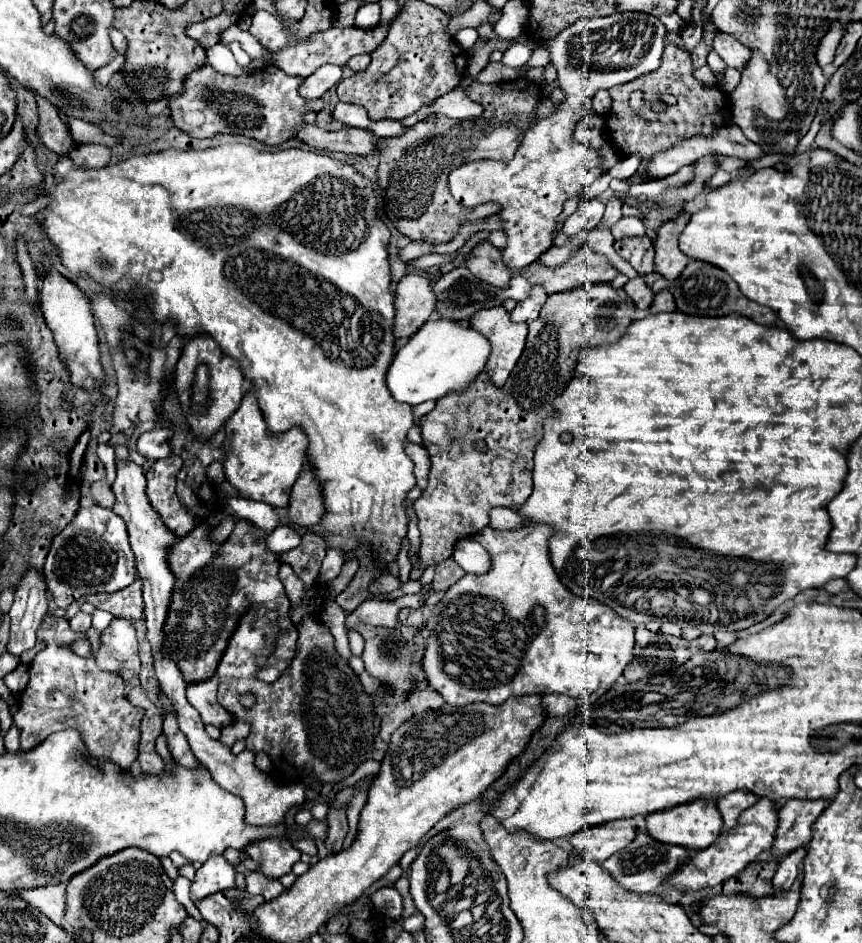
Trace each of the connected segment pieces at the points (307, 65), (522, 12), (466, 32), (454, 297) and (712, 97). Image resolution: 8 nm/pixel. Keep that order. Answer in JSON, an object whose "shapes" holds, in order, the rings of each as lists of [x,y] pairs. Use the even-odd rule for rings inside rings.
{"shapes":[[[[231,25],[229,29],[225,29],[221,33],[221,43],[223,45],[229,45],[231,41],[239,41],[241,47],[247,51],[247,55],[251,55],[251,59],[263,59],[265,63],[273,63],[275,67],[283,69],[287,75],[297,75],[297,77],[309,77],[313,71],[317,71],[321,65],[327,65],[327,63],[333,63],[333,65],[339,65],[339,67],[345,67],[347,61],[353,57],[353,55],[359,55],[359,53],[371,53],[387,35],[387,25],[383,27],[373,27],[373,29],[359,29],[359,27],[331,27],[323,33],[317,33],[315,37],[311,37],[311,41],[305,41],[305,43],[299,43],[299,45],[287,45],[287,49],[279,51],[279,53],[271,53],[271,51],[265,51],[259,41],[255,41],[255,37],[247,31],[241,31],[237,25]]],[[[509,1],[503,9],[501,9],[501,19],[493,25],[493,31],[495,31],[495,37],[493,39],[479,39],[471,49],[469,53],[473,55],[477,45],[481,41],[511,41],[511,39],[517,39],[521,33],[523,33],[523,25],[527,23],[527,17],[529,17],[529,7],[525,1]]],[[[461,29],[461,31],[455,33],[455,41],[457,41],[463,49],[469,49],[477,39],[479,39],[477,29]]],[[[457,267],[449,273],[445,273],[439,281],[435,281],[433,289],[435,289],[435,295],[437,295],[437,313],[439,317],[451,317],[451,319],[469,319],[473,313],[481,311],[481,309],[487,309],[487,307],[495,307],[495,305],[501,305],[505,299],[517,299],[517,301],[523,301],[529,291],[531,291],[531,283],[527,279],[527,275],[523,275],[521,271],[515,271],[513,273],[513,279],[511,279],[511,285],[507,289],[499,289],[499,287],[493,287],[493,285],[487,285],[487,283],[481,283],[467,267]]],[[[667,43],[665,45],[665,53],[663,53],[663,65],[653,71],[647,73],[643,77],[637,77],[635,81],[629,81],[625,85],[617,85],[611,87],[611,111],[607,115],[607,139],[609,143],[619,151],[619,155],[637,155],[641,153],[641,165],[637,169],[635,175],[631,175],[629,179],[625,179],[627,185],[637,185],[637,183],[649,183],[655,181],[655,177],[647,175],[647,167],[651,163],[651,157],[659,151],[671,149],[671,145],[677,145],[681,141],[691,139],[693,135],[713,135],[717,133],[731,117],[731,103],[725,91],[721,91],[717,85],[703,85],[701,81],[695,79],[695,67],[691,61],[691,53],[675,43]],[[639,89],[645,93],[645,101],[647,101],[647,109],[637,117],[631,113],[627,101],[629,95]],[[663,95],[673,95],[677,101],[675,105],[665,103],[661,97]],[[653,105],[661,105],[663,111],[653,111]]]]}

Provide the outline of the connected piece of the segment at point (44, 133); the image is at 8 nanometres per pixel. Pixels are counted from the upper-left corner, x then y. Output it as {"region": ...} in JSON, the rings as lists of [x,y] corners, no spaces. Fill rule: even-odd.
{"region":[[[37,97],[37,109],[39,109],[39,125],[37,125],[39,141],[53,153],[59,155],[69,153],[75,141],[71,133],[65,133],[67,125],[59,119],[59,111],[43,97]]]}

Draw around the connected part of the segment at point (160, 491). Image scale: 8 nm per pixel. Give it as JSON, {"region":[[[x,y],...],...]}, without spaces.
{"region":[[[177,455],[157,459],[147,471],[147,499],[151,507],[159,513],[163,525],[177,537],[189,533],[195,527],[195,519],[179,505],[175,495],[177,473],[183,461]]]}

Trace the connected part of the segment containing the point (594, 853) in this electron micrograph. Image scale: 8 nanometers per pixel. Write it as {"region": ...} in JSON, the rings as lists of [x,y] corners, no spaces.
{"region":[[[613,821],[603,825],[585,827],[569,837],[569,843],[587,861],[605,861],[613,853],[621,851],[637,835],[635,821]]]}

